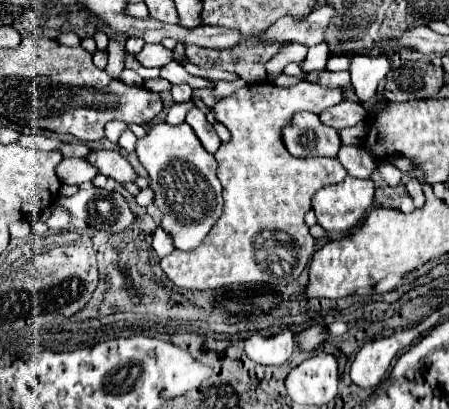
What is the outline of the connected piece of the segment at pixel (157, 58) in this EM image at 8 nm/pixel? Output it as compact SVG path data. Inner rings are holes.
M145 45L141 53L135 55L135 59L143 67L163 67L173 61L173 53L167 51L163 45Z

